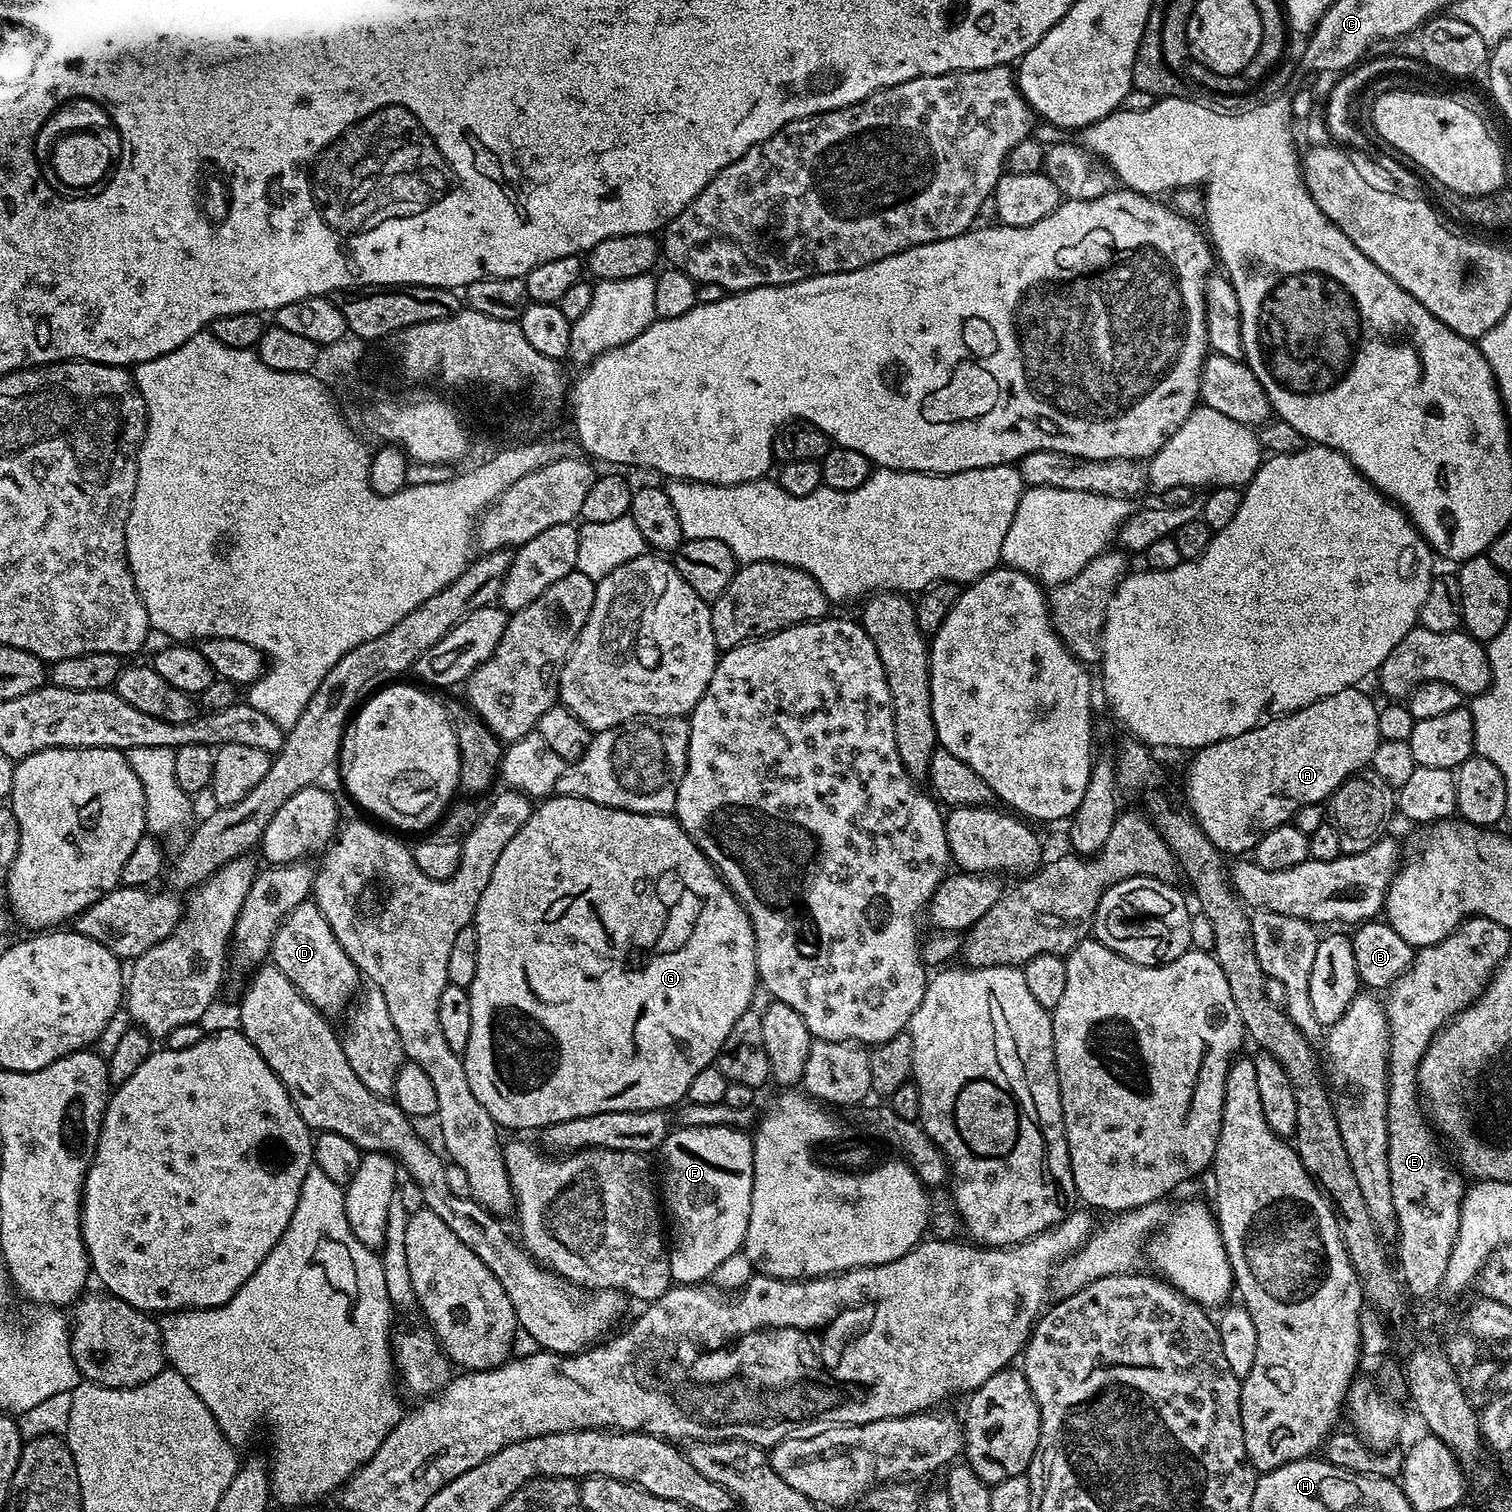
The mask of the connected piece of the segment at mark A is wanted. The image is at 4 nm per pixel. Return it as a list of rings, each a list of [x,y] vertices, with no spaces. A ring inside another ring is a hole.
[[[1356,686],[1338,690],[1338,694],[1322,698],[1297,712],[1269,718],[1246,734],[1208,744],[1193,755],[1196,757],[1189,762],[1188,773],[1184,776],[1187,811],[1221,854],[1251,853],[1274,826],[1289,823],[1302,806],[1327,801],[1342,781],[1371,765],[1374,750],[1381,741],[1378,704],[1360,690]]]

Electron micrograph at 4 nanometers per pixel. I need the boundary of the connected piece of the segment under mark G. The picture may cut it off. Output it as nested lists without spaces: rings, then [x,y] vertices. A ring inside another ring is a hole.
[[[577,796],[547,797],[543,802],[537,803],[532,809],[532,817],[522,825],[518,834],[510,838],[506,850],[498,857],[498,863],[494,865],[494,874],[490,874],[490,882],[486,882],[486,890],[482,890],[482,898],[476,907],[474,927],[478,934],[478,974],[474,974],[474,982],[468,987],[470,998],[470,1042],[462,1053],[464,1069],[466,1070],[466,1082],[470,1082],[470,1090],[474,1090],[474,1098],[486,1106],[486,1114],[501,1129],[504,1128],[537,1128],[543,1130],[558,1122],[570,1122],[574,1118],[582,1118],[590,1114],[602,1114],[606,1110],[661,1110],[671,1109],[679,1105],[685,1099],[690,1090],[690,1082],[694,1082],[694,1074],[698,1070],[709,1067],[715,1061],[718,1050],[722,1050],[722,1042],[726,1042],[734,1022],[742,1018],[751,1006],[750,998],[754,986],[758,981],[756,975],[756,939],[750,918],[744,907],[740,905],[740,899],[720,879],[716,867],[698,850],[696,843],[686,834],[686,830],[668,814],[649,814],[647,812],[627,812],[621,808],[602,806],[598,802],[590,802],[586,798]]]

